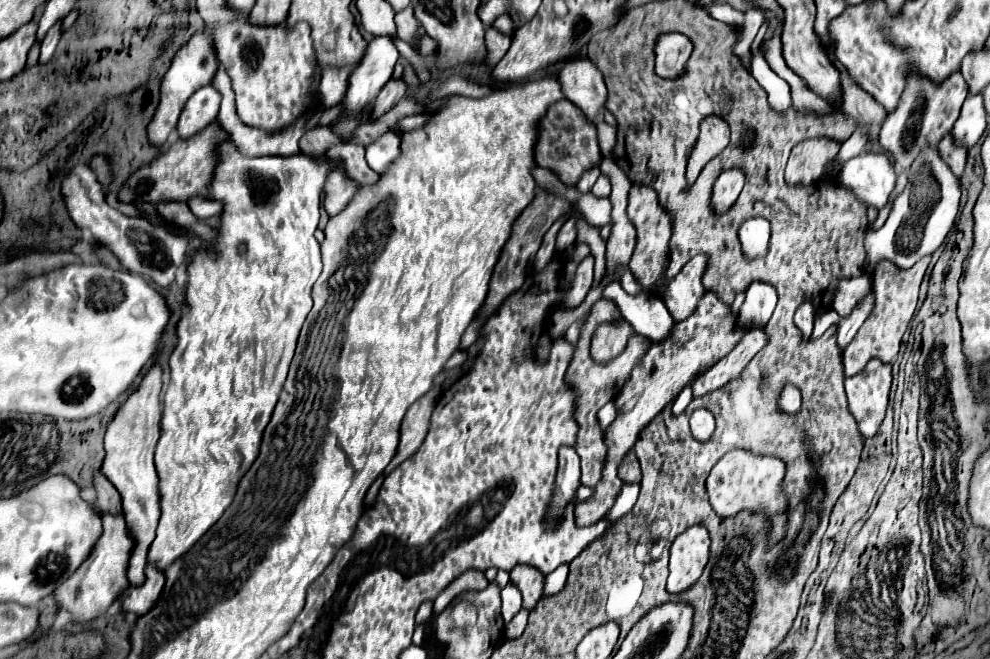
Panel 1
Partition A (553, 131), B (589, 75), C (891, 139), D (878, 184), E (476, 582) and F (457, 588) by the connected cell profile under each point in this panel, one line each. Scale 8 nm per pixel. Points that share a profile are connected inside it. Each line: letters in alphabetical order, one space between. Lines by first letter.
A
B
C
D
E F

